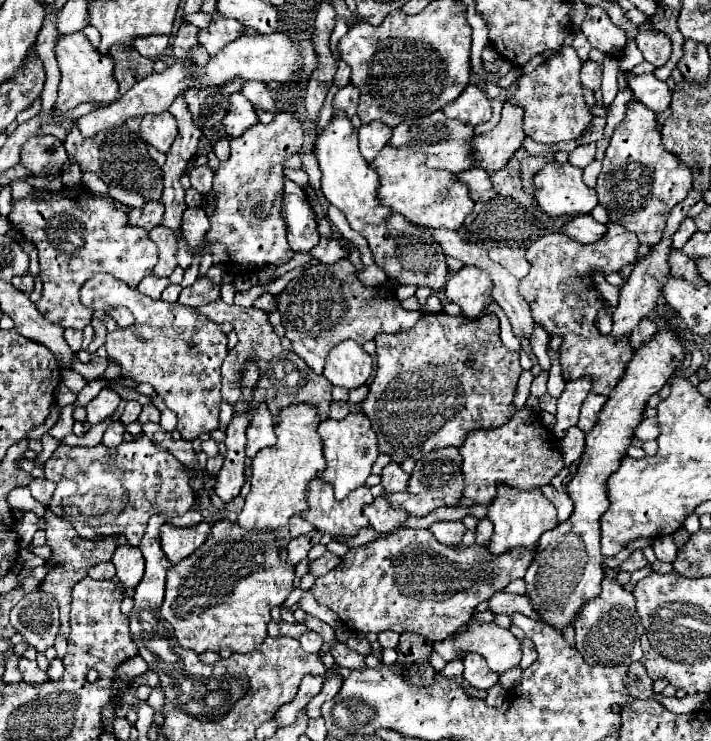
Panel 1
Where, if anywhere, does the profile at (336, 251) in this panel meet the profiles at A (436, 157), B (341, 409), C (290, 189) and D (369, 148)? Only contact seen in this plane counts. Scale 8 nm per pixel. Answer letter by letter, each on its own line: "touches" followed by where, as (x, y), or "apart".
A: apart
B: apart
C: touches (315, 245)
D: apart

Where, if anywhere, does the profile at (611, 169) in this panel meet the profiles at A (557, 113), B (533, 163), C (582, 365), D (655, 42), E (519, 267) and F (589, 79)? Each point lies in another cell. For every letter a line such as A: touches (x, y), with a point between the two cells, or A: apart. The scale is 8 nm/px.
A: apart
B: apart
C: touches (627, 229)
D: apart
E: apart
F: apart

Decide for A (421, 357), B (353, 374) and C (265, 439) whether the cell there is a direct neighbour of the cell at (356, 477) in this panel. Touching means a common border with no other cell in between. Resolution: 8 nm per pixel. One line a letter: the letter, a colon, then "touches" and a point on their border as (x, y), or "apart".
A: touches (371, 427)
B: apart
C: apart

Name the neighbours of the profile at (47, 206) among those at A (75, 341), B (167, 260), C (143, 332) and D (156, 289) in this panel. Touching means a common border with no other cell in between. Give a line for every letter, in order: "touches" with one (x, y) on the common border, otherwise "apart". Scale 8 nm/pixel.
A: touches (73, 327)
B: touches (157, 251)
C: touches (96, 273)
D: touches (142, 279)

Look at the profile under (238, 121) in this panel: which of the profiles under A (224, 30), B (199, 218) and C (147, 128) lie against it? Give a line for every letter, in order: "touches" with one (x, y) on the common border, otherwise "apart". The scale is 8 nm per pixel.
A: apart
B: apart
C: apart

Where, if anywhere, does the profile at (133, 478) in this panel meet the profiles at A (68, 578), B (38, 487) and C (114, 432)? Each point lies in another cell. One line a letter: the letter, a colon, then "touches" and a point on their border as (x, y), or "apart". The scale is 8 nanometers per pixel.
A: touches (75, 528)
B: touches (54, 489)
C: touches (110, 447)

